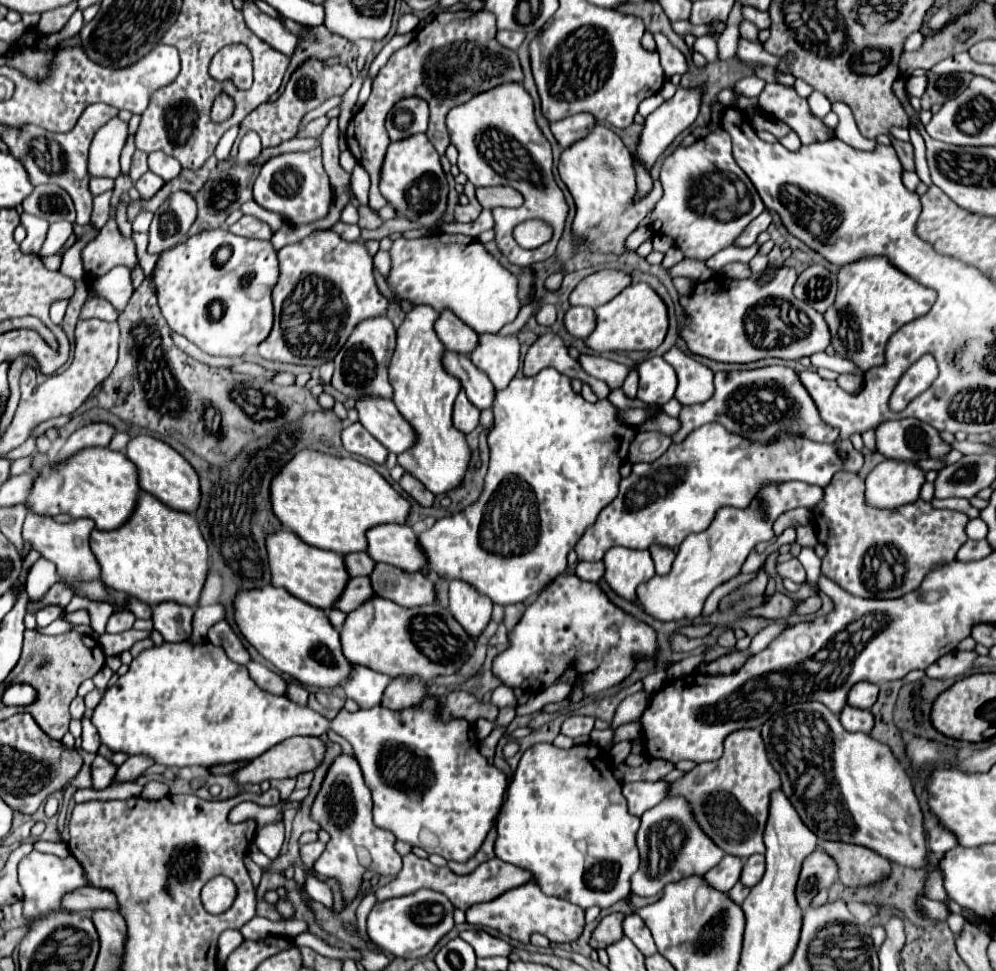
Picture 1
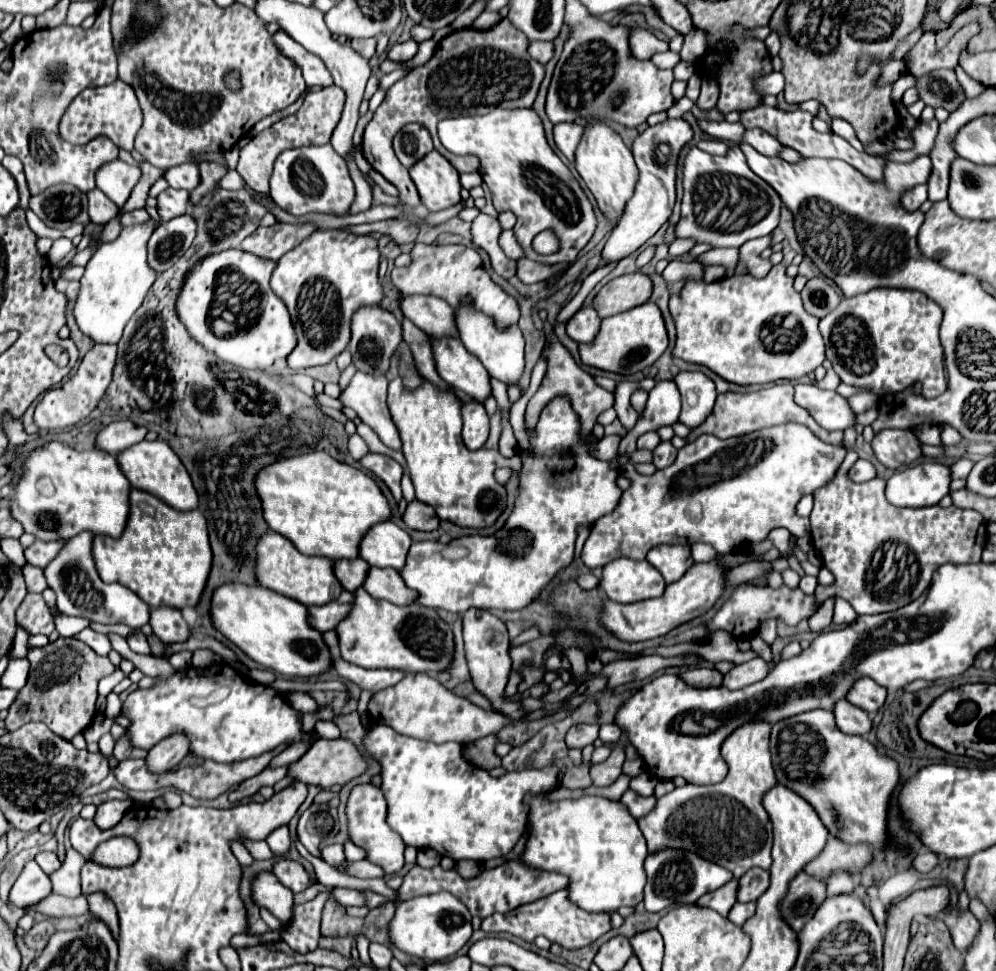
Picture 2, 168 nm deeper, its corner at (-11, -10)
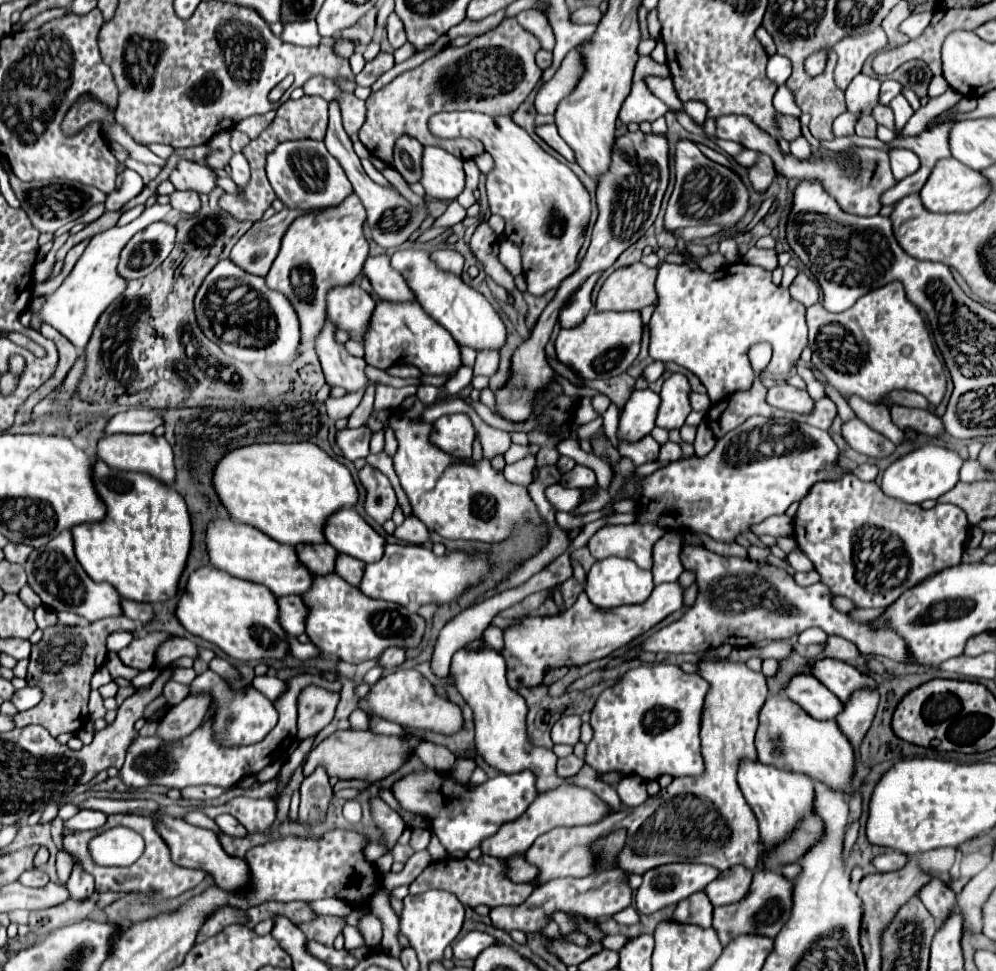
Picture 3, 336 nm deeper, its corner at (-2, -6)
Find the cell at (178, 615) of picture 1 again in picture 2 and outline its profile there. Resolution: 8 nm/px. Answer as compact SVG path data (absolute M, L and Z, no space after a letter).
M153 608L149 624L161 642L185 642L191 636L191 628L181 616L179 608Z

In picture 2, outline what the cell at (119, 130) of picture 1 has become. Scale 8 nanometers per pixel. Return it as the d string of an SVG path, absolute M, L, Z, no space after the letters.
M115 158L97 170L95 180L97 180L97 188L105 192L107 198L111 198L121 208L127 202L139 176L141 170L137 166L131 166L121 158Z

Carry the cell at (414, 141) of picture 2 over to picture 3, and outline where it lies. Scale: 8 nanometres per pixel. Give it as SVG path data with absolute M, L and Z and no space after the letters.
M402 136L394 148L394 168L402 174L408 184L420 182L422 178L422 150L424 146L410 136Z

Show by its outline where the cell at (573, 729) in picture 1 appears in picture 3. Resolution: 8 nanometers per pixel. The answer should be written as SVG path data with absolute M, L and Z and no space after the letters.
M564 716L552 728L554 744L576 746L580 740L580 716Z

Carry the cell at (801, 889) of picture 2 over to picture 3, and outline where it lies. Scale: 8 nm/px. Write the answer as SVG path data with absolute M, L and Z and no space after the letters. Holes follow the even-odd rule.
M770 870L755 872L750 892L740 902L714 908L712 928L716 930L720 944L728 946L736 936L742 936L742 934L758 934L758 936L774 938L780 932L782 924L786 924L786 920L790 918L790 884L792 882L786 880L782 874L776 874ZM764 880L768 884L764 884Z

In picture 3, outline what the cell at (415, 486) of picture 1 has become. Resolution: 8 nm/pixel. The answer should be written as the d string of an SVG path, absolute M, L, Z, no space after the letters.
M410 516L410 518L404 520L404 524L400 528L396 528L394 538L404 540L408 544L420 546L420 544L426 544L426 540L430 538L430 534L428 534L428 528L416 516Z

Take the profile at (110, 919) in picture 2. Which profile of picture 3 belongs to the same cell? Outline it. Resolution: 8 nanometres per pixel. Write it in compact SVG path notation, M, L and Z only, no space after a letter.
M72 856L72 872L70 872L70 878L66 882L66 888L70 892L70 896L74 898L82 898L82 896L90 896L94 892L94 878L78 864L78 858Z

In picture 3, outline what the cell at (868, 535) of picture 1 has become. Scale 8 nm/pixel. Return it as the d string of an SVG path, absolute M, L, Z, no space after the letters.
M844 474L840 480L816 484L810 490L810 496L800 502L794 516L794 540L812 560L814 570L820 574L820 582L836 596L854 600L858 608L890 606L902 592L914 588L926 576L958 566L966 546L968 528L970 524L966 514L952 504L936 504L930 510L922 510L916 504L912 506L886 496L876 482L864 482L854 474Z

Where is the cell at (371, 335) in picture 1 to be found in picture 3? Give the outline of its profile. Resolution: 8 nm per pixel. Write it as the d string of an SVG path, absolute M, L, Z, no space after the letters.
M352 282L342 288L330 288L326 294L326 316L338 324L340 330L348 330L352 340L362 342L362 332L370 312L374 310L374 298L360 288L360 282Z

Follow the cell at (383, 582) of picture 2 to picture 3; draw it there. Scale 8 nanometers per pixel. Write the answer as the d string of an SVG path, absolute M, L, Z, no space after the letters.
M338 554L334 564L334 572L352 586L358 586L358 580L362 580L362 568L364 564L360 560L354 560L352 556L346 554Z

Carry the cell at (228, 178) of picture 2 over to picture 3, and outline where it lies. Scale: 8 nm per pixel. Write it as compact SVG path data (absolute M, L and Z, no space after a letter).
M180 160L170 174L170 182L176 186L176 190L194 190L206 194L216 188L216 174L206 164Z

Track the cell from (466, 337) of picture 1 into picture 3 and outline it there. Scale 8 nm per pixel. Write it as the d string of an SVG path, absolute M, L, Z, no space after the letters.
M368 256L362 268L362 278L368 278L372 290L384 300L414 300L410 288L394 268L390 266L388 256Z

